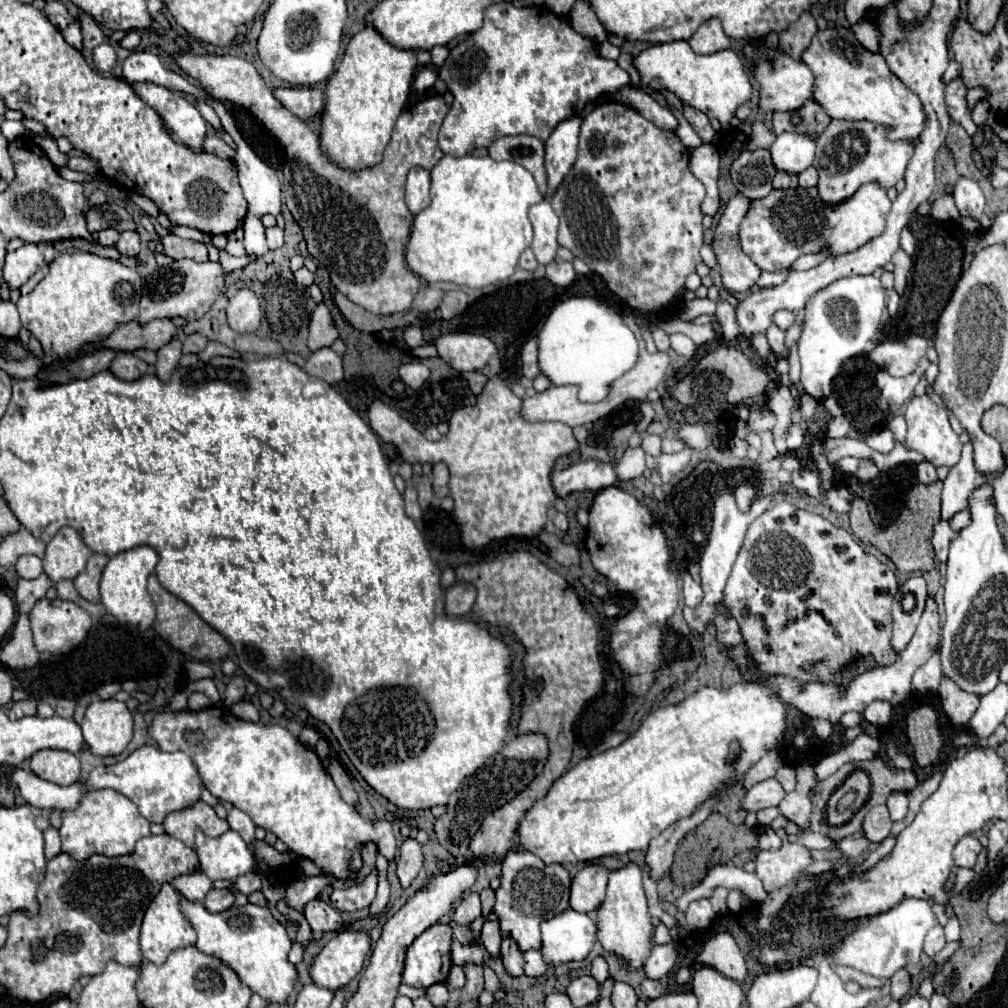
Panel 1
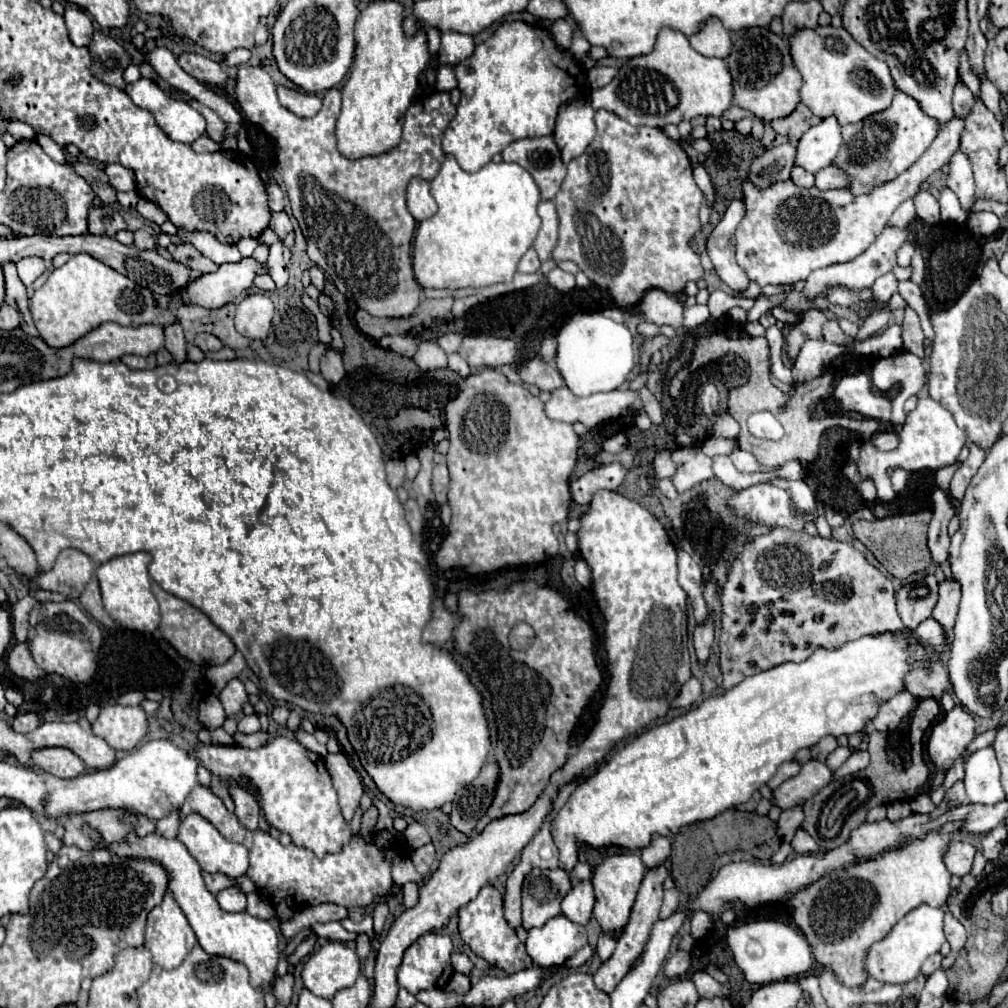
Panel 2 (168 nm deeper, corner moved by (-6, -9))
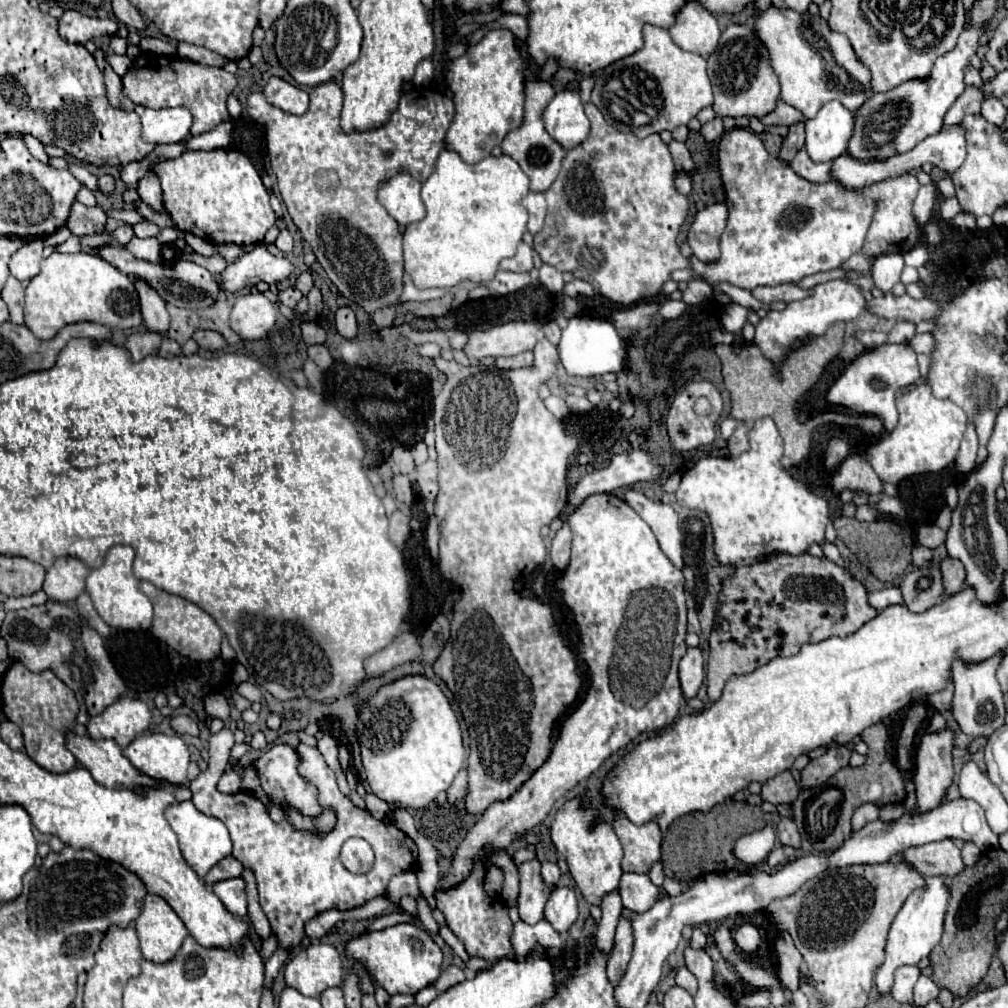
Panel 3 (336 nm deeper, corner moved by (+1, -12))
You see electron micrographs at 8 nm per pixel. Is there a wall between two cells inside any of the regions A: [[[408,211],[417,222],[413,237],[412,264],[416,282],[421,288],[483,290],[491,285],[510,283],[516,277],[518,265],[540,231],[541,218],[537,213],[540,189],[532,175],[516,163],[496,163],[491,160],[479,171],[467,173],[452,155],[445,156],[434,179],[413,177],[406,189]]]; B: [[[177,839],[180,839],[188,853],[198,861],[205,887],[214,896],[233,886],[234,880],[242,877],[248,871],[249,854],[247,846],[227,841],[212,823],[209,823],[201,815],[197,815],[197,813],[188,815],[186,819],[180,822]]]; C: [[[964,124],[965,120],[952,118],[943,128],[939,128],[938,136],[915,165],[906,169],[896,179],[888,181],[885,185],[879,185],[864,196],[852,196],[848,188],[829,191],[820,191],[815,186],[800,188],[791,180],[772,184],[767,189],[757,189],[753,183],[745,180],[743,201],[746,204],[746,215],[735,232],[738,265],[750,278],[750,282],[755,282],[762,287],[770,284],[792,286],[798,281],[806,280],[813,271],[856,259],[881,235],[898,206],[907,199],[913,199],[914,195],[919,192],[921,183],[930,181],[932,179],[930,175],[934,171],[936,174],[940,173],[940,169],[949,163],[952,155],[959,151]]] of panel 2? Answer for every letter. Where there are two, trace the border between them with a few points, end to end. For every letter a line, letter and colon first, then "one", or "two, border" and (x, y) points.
A: two, border (431, 180), (429, 192), (435, 200), (437, 209), (434, 214), (417, 223)
B: two, border (201, 870), (203, 869), (211, 873), (220, 872), (233, 880)
C: one

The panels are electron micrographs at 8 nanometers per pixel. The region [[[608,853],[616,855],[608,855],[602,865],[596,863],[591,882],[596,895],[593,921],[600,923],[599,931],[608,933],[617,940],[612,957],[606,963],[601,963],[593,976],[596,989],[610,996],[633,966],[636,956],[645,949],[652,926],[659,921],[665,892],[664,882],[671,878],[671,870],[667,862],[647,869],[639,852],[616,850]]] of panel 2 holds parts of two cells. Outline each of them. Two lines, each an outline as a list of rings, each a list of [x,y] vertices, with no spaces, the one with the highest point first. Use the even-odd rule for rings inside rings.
[[[616,850],[608,853],[616,853],[616,855],[608,855],[602,865],[596,863],[591,877],[596,895],[593,921],[594,923],[595,921],[600,923],[599,931],[608,933],[609,936],[617,940],[622,935],[626,925],[628,925],[630,916],[632,916],[632,908],[635,905],[646,865],[644,865],[639,852]]]
[[[667,862],[660,863],[658,867],[646,868],[636,896],[635,905],[632,908],[632,916],[630,916],[630,921],[628,921],[628,925],[624,928],[622,935],[617,939],[616,950],[606,963],[601,963],[600,968],[593,976],[594,985],[598,991],[610,996],[618,986],[618,983],[624,979],[627,971],[633,966],[636,956],[645,949],[645,943],[649,940],[652,926],[656,924],[656,921],[659,921],[659,911],[663,905],[665,892],[664,882],[668,878],[671,878],[671,870]]]

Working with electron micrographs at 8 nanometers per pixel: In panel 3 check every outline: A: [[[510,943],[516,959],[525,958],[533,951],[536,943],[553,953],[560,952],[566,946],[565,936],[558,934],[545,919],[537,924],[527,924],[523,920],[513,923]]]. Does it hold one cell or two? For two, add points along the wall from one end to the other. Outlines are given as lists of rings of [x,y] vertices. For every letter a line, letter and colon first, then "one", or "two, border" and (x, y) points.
A: one

